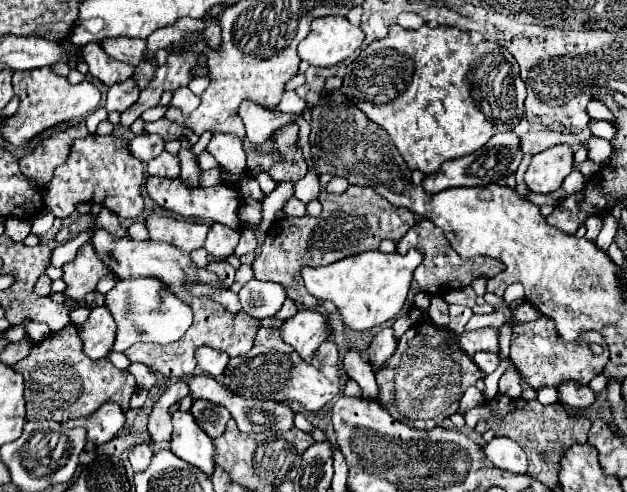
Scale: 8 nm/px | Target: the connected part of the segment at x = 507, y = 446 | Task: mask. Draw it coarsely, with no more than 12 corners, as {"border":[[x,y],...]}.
{"border":[[506,437],[484,447],[486,457],[510,473],[524,475],[528,457]]}

